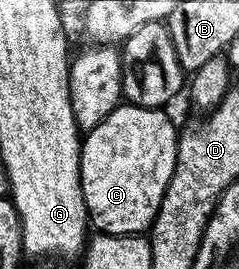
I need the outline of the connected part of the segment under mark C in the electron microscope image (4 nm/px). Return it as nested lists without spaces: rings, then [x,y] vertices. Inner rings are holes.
[[[120,104],[95,128],[86,131],[79,148],[79,175],[90,225],[96,231],[120,236],[139,236],[150,231],[159,211],[165,188],[173,176],[179,136],[168,111]]]

